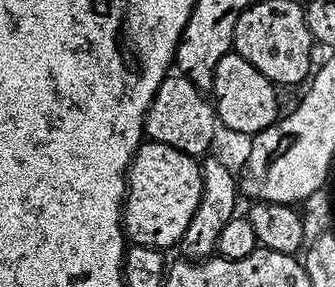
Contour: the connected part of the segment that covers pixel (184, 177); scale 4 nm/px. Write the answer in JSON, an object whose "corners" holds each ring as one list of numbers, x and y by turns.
{"corners":[[144,142,138,148,125,179,125,210,122,212,121,222,126,238,136,247,166,249,174,243,175,246,182,244,183,235,199,211,205,191,206,178,200,162,194,156,163,143]]}

